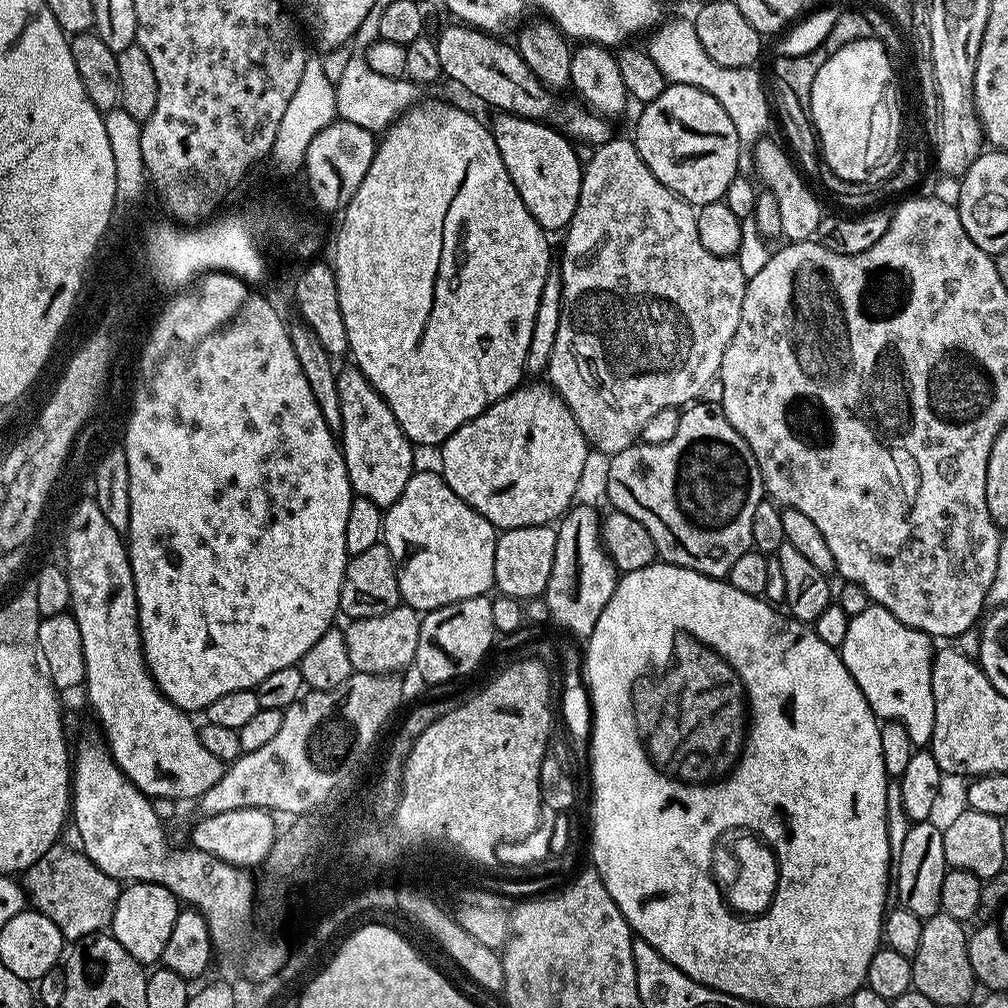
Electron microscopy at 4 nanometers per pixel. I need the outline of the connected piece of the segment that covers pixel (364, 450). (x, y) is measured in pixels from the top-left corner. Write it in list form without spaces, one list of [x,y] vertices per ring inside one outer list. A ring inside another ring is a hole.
[[[349,366],[337,375],[338,399],[341,402],[341,426],[339,435],[342,437],[342,451],[348,477],[352,483],[352,491],[356,496],[374,502],[381,510],[387,510],[393,502],[406,490],[406,482],[412,477],[413,443],[408,435],[398,426],[394,414],[387,402],[378,394],[372,383],[360,373],[360,369]]]

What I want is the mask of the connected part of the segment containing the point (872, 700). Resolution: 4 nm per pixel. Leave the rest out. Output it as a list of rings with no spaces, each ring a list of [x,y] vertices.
[[[869,603],[867,607],[849,619],[846,642],[838,649],[840,658],[876,717],[884,722],[896,720],[906,726],[906,734],[910,734],[913,745],[931,745],[934,734],[933,637],[898,622],[881,604]]]

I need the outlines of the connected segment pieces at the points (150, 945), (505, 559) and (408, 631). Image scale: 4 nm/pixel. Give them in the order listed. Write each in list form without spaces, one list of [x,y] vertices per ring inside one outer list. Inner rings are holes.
[[[132,882],[121,891],[118,902],[114,906],[114,914],[110,925],[110,935],[116,939],[135,960],[145,966],[152,966],[166,950],[166,938],[170,938],[170,930],[174,930],[174,922],[182,911],[181,901],[175,894],[166,890],[161,884]]]
[[[552,524],[522,526],[501,531],[496,537],[494,550],[494,588],[501,596],[513,596],[527,602],[535,596],[543,596],[550,582],[550,570],[554,570],[556,528]]]
[[[401,606],[386,610],[386,614],[352,620],[344,636],[342,632],[342,643],[349,665],[357,672],[369,672],[379,676],[400,674],[407,664],[409,667],[415,661],[421,619],[421,613],[415,608]]]

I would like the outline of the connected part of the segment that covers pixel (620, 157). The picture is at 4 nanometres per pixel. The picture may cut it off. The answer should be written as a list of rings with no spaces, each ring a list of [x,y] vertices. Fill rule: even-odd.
[[[610,139],[593,152],[596,153],[583,165],[577,209],[574,210],[573,218],[562,236],[564,253],[561,256],[559,253],[558,256],[558,271],[562,278],[562,318],[558,322],[558,338],[554,338],[554,350],[548,359],[546,380],[574,414],[589,445],[595,451],[597,448],[600,452],[615,454],[640,440],[642,426],[646,426],[646,422],[650,422],[650,418],[654,418],[658,410],[683,409],[697,398],[703,397],[700,395],[703,394],[704,387],[719,377],[722,354],[726,354],[726,346],[730,346],[730,338],[734,338],[734,330],[738,330],[748,277],[744,275],[739,259],[715,256],[710,254],[710,250],[706,250],[706,246],[702,246],[698,239],[696,208],[669,190],[662,182],[658,182],[658,178],[654,178],[650,166],[642,162],[642,154],[638,154],[631,139]]]

